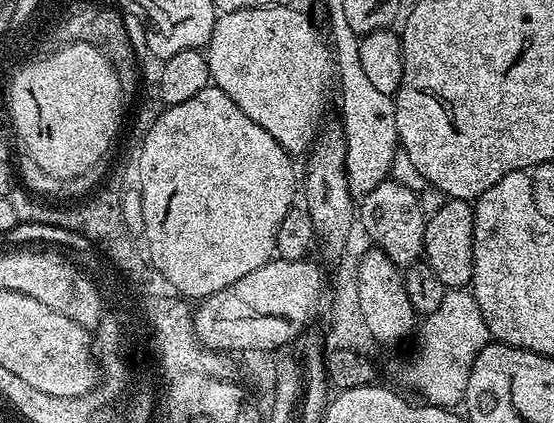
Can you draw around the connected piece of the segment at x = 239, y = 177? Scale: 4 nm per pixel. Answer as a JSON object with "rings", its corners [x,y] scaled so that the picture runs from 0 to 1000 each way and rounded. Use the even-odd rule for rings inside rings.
{"rings":[[[375,206],[361,215],[361,225],[347,225],[347,234],[336,236],[334,243],[298,251],[282,291],[274,293],[274,305],[253,324],[253,338],[256,447],[264,447],[264,522],[271,530],[271,539],[264,546],[267,563],[264,579],[271,584],[267,615],[273,629],[282,631],[283,643],[285,636],[292,643],[294,660],[309,674],[305,681],[312,690],[332,697],[363,695],[375,704],[390,688],[404,688],[404,678],[426,669],[426,660],[440,660],[448,641],[462,641],[462,631],[477,631],[477,622],[491,615],[496,605],[498,551],[505,527],[534,475],[534,409],[531,418],[531,390],[523,383],[529,378],[525,364],[516,362],[513,348],[505,348],[505,338],[498,338],[498,329],[491,329],[491,319],[477,310],[477,300],[455,291],[455,281],[448,281],[448,272],[440,272],[440,262],[433,262],[433,253],[426,253],[426,243],[419,243],[419,234],[404,225],[404,215]]]}

